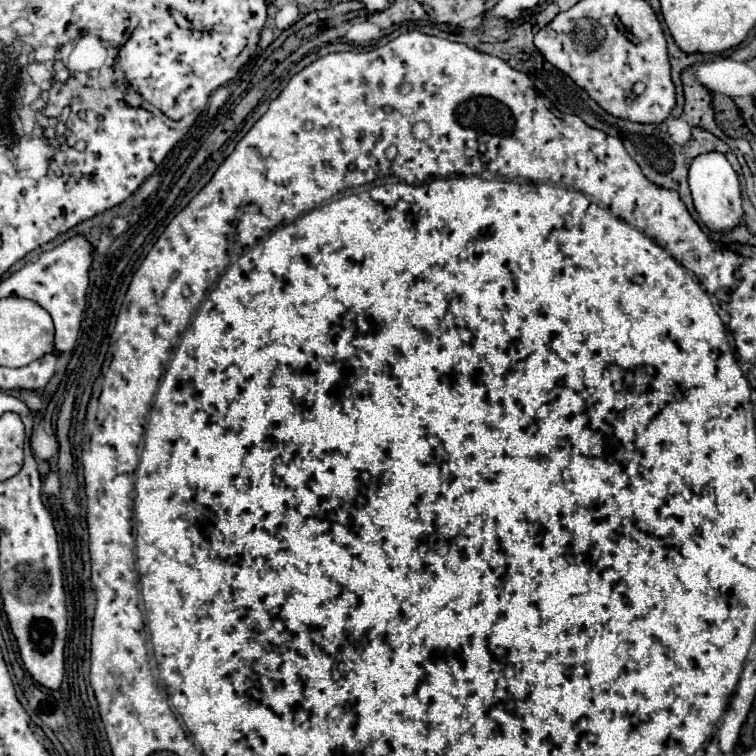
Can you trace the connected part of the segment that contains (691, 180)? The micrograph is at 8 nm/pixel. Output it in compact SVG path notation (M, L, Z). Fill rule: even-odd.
M708 152L694 158L688 174L688 184L692 190L694 206L700 220L712 232L730 232L742 222L742 198L740 198L740 182L738 174L732 170L730 162L720 152Z

